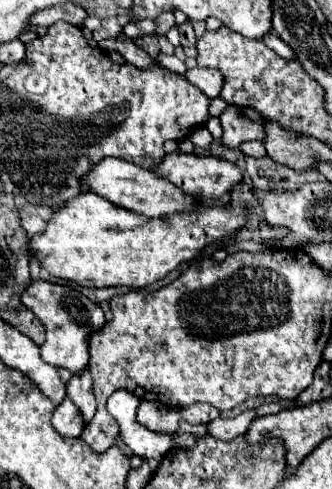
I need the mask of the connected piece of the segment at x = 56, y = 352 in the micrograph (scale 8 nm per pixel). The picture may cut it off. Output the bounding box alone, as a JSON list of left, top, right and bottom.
[21,280,105,374]

